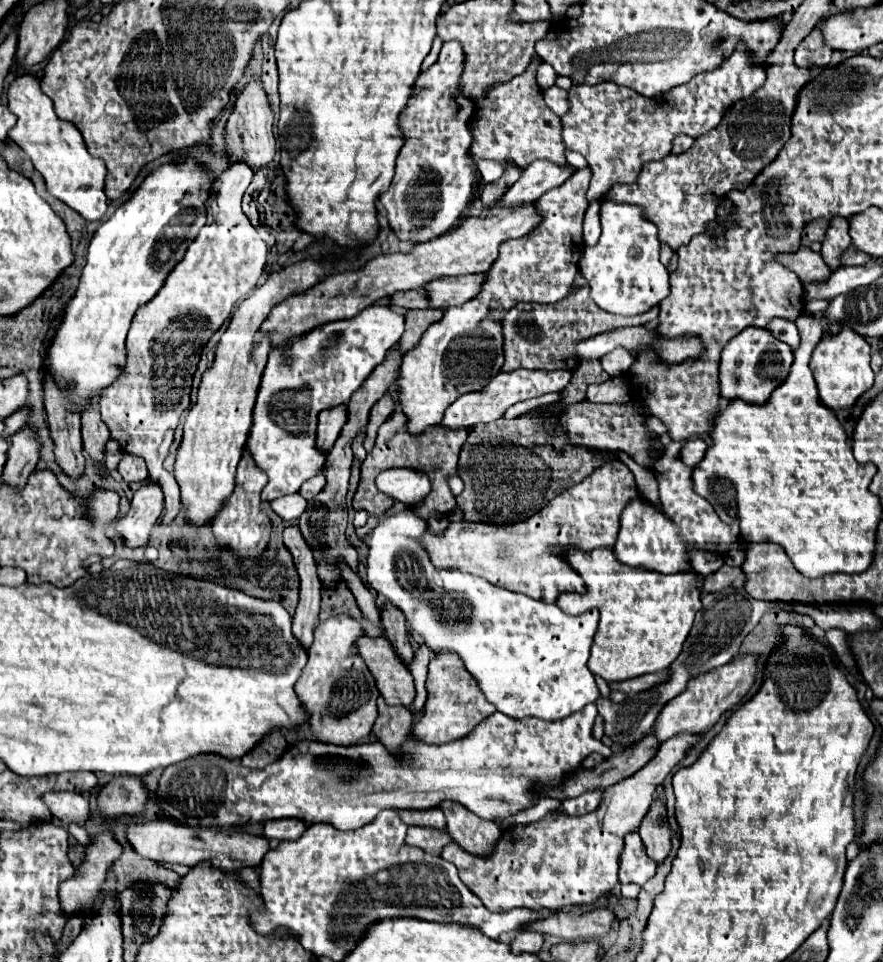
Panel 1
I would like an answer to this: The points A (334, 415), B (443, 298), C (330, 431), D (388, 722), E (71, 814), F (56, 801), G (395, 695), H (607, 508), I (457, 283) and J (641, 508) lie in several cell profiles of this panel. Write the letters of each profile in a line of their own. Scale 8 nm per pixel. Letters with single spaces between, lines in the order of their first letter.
A C
B I
D
E F
G
H
J

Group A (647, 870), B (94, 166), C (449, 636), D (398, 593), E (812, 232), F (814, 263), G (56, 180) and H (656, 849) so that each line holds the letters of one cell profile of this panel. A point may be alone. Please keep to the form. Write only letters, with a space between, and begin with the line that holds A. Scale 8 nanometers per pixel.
A
B G
C D
E
F
H

